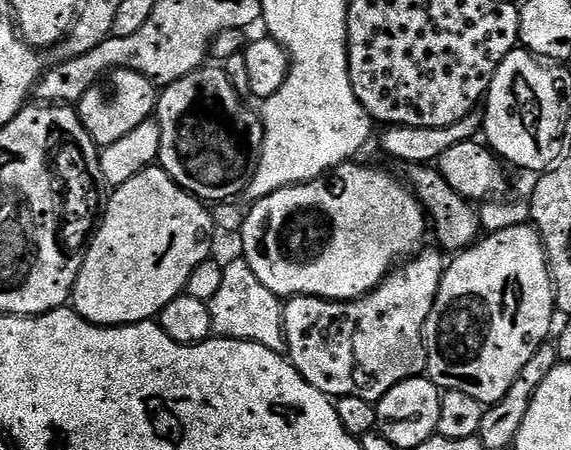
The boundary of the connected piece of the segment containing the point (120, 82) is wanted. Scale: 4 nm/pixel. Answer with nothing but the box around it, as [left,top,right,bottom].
[78,68,158,148]

